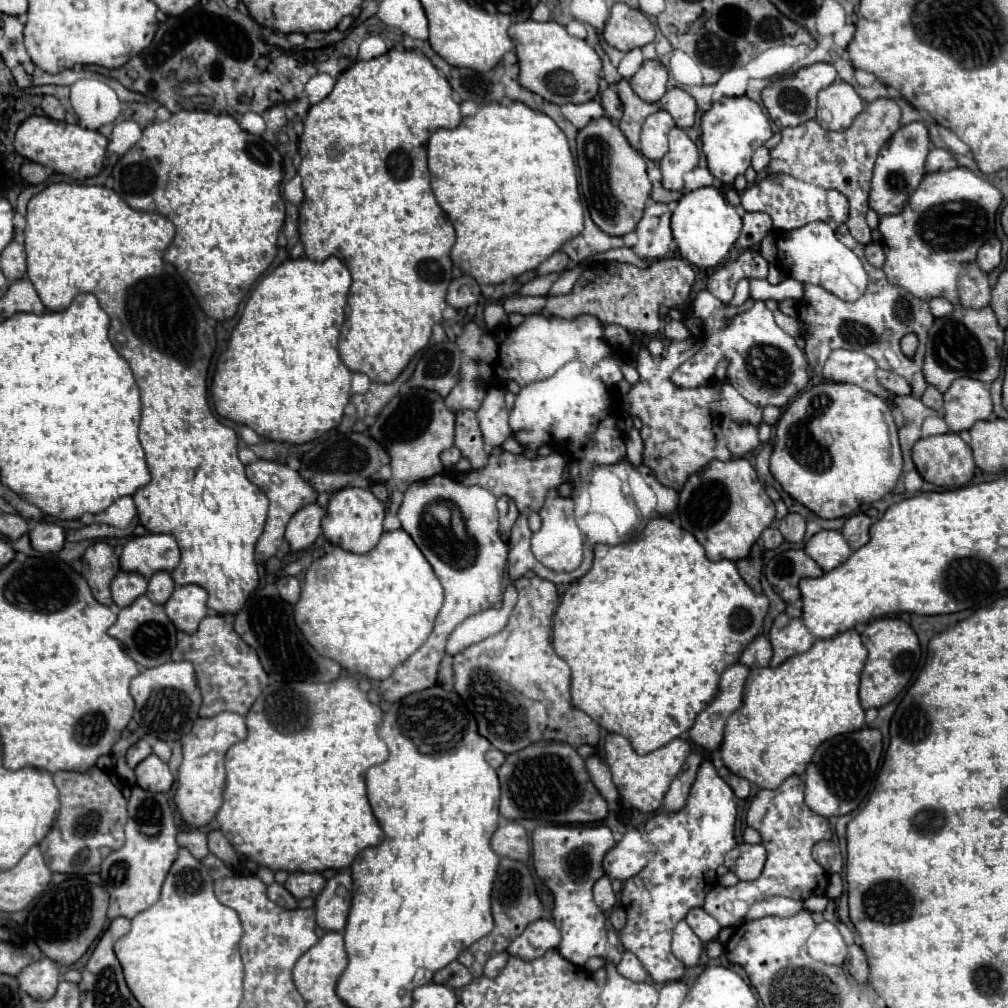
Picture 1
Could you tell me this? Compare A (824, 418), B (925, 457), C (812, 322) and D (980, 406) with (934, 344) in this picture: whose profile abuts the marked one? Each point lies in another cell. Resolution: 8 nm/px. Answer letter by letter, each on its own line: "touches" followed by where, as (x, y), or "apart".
A: apart
B: apart
C: touches (924, 354)
D: touches (960, 379)

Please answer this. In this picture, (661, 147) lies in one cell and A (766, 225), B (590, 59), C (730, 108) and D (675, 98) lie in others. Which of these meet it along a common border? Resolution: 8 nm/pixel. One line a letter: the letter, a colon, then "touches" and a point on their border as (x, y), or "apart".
A: apart
B: apart
C: apart
D: touches (669, 114)

